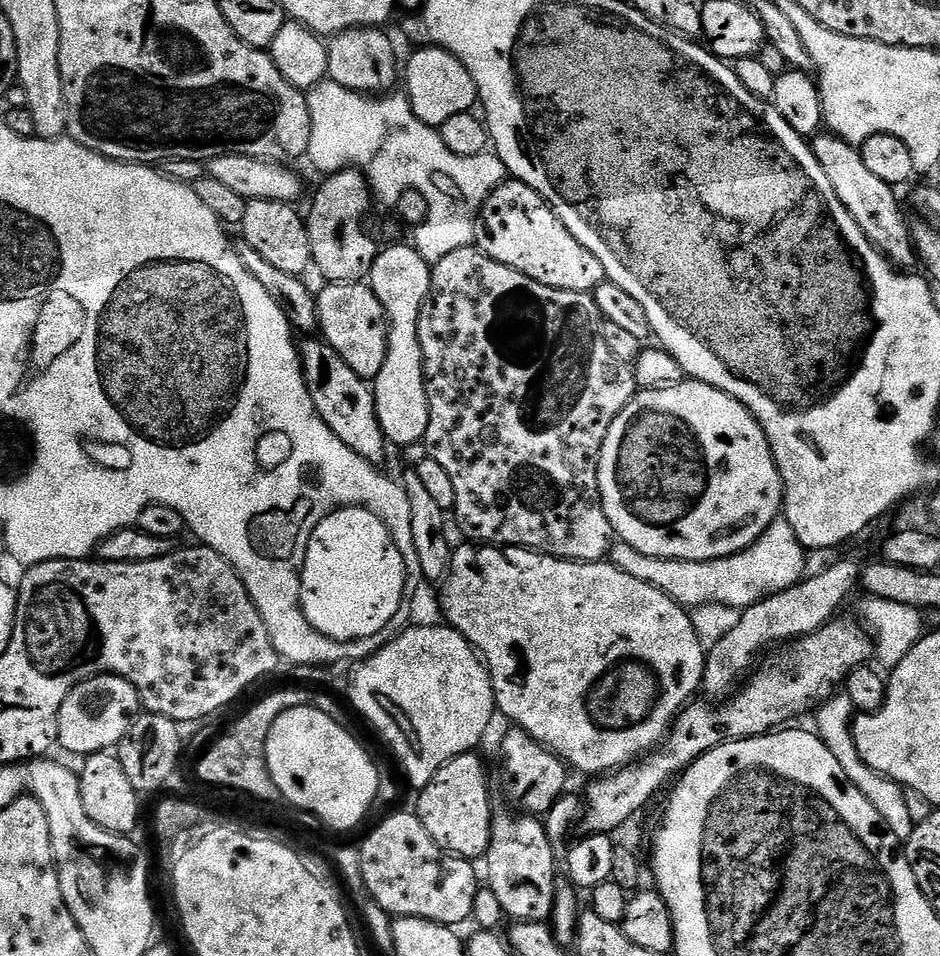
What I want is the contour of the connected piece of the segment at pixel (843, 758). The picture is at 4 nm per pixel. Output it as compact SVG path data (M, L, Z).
M837 691L829 700L824 701L819 708L815 709L815 716L816 725L814 725L814 731L816 735L830 750L830 754L834 754L834 758L838 758L838 766L842 766L842 770L846 770L846 778L850 778L850 782L854 782L854 786L858 786L858 790L862 790L862 794L866 794L870 806L874 806L874 810L878 810L878 814L886 827L901 842L907 842L914 827L912 808L908 805L907 800L909 797L901 785L895 784L890 778L886 778L874 770L870 770L870 766L866 766L866 762L862 762L852 737L854 709L847 691Z

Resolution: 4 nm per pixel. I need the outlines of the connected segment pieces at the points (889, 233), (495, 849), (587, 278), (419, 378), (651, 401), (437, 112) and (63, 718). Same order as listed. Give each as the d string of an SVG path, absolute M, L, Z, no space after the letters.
M835 134L824 135L811 137L812 158L820 163L822 170L826 170L828 184L834 186L836 199L842 202L842 206L846 206L846 210L850 210L854 222L862 226L866 238L879 252L883 252L893 266L900 270L915 269L912 267L918 264L916 245L912 242L910 220L904 217L896 201L897 189L882 182L882 178L877 178L868 169L866 162L862 162L862 154L857 145L847 144Z
M511 811L492 813L492 837L488 843L486 861L488 860L488 880L486 887L498 897L503 915L512 922L551 921L552 907L555 904L555 892L558 883L556 876L556 852L554 841L548 837L547 827L537 817L521 815L520 820L511 816Z
M515 178L505 179L504 183L488 195L488 201L480 212L482 231L478 236L478 244L491 260L502 262L522 274L526 278L534 278L534 282L542 282L542 286L550 286L558 290L571 292L595 293L598 285L605 283L606 277L602 270L602 262L590 254L576 241L574 234L566 230L566 226L556 216L556 212L530 186Z
M392 244L385 252L384 249L377 251L372 272L367 278L373 294L388 314L386 362L382 362L382 370L374 381L376 413L385 441L389 445L397 444L396 448L400 450L423 441L430 418L418 322L432 285L432 268L426 257L408 244Z
M686 378L680 384L671 384L665 388L637 391L626 410L614 418L600 451L600 501L606 510L606 518L612 523L613 533L634 550L663 560L717 560L746 550L777 520L784 507L784 483L774 462L770 442L750 410L730 394L700 380Z
M420 46L408 60L408 68L403 69L403 83L408 83L406 95L412 104L414 114L423 124L439 130L442 122L454 118L454 114L473 111L478 104L478 93L474 78L470 78L470 70L462 66L462 62L454 54L444 48Z
M109 672L80 680L66 702L62 702L58 714L58 744L62 749L73 752L77 758L93 756L96 752L115 749L132 729L137 716L141 715L140 695L130 681Z

